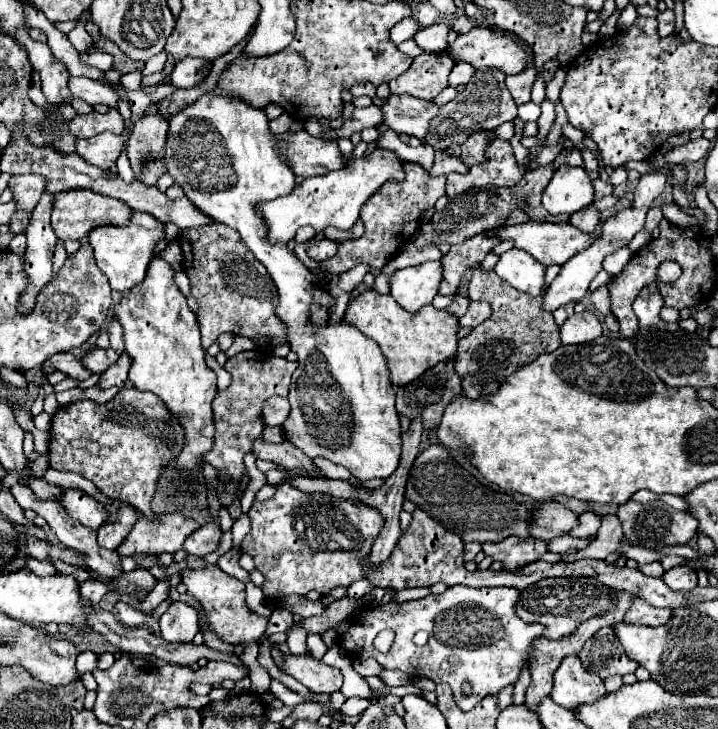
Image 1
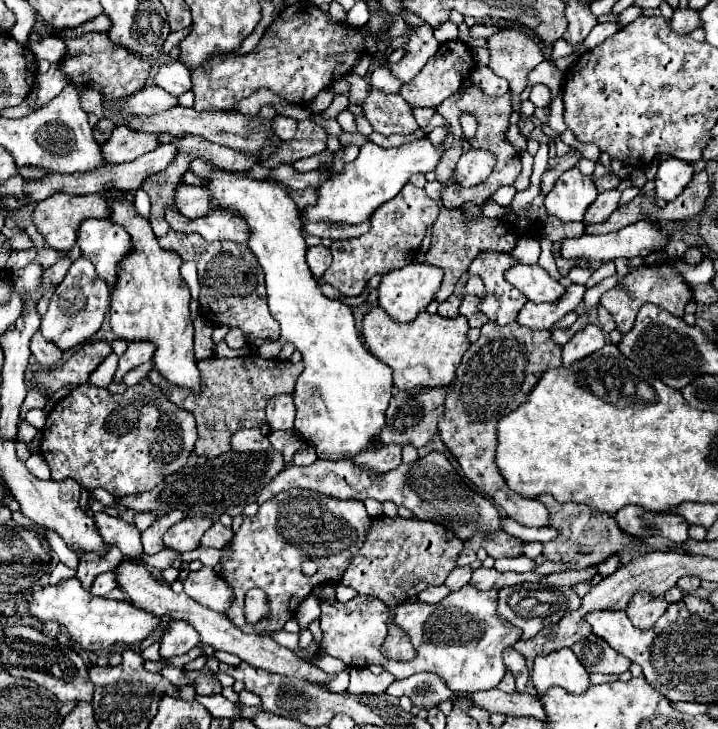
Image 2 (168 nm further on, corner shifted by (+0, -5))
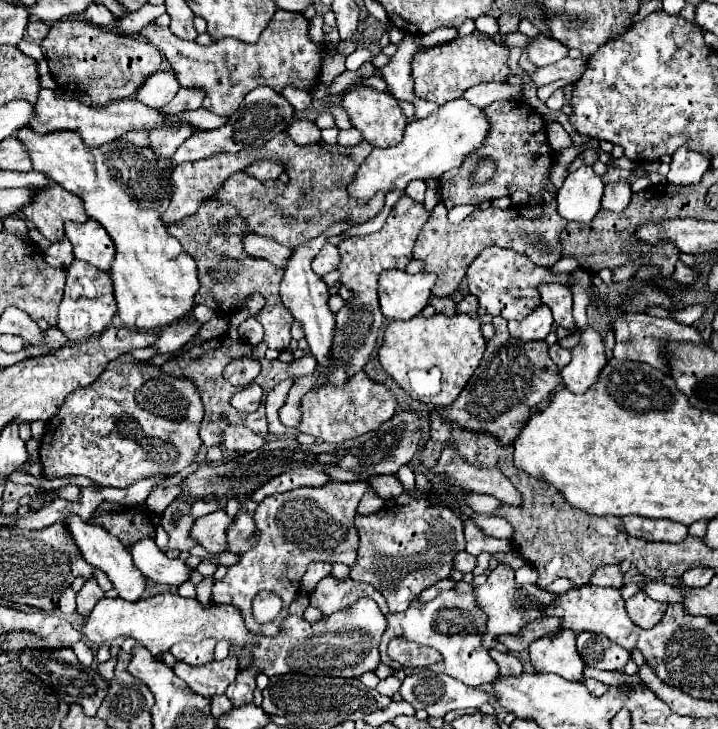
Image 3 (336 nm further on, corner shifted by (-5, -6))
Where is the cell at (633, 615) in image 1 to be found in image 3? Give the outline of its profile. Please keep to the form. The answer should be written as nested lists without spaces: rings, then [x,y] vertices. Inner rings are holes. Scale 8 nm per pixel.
[[[638,591],[636,595],[632,595],[626,601],[626,611],[628,611],[634,625],[638,625],[642,629],[650,629],[662,619],[666,605],[650,599],[644,591]]]

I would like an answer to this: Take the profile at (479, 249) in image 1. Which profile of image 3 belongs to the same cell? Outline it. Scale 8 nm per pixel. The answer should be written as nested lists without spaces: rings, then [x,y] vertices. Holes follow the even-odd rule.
[[[556,201],[552,203],[538,203],[538,205],[520,205],[520,207],[510,207],[510,209],[494,209],[488,207],[484,211],[472,211],[464,223],[460,225],[452,225],[446,219],[446,207],[444,203],[438,203],[428,221],[424,223],[416,245],[414,245],[414,259],[426,261],[426,271],[434,273],[436,285],[432,287],[432,293],[438,297],[448,297],[450,293],[454,293],[460,285],[460,281],[466,275],[468,265],[480,255],[480,251],[484,247],[490,245],[498,245],[498,247],[506,247],[506,249],[514,249],[524,253],[526,257],[530,257],[536,265],[544,265],[544,267],[552,267],[558,259],[560,259],[560,245],[558,245],[558,237],[564,231],[566,221],[558,215],[556,211]],[[534,241],[544,241],[548,245],[548,251],[540,253],[534,249]]]

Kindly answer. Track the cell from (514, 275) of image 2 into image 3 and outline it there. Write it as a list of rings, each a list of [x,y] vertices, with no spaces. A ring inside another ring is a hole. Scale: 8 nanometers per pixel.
[[[542,285],[540,295],[542,295],[542,303],[550,307],[554,321],[560,327],[568,329],[572,335],[578,329],[572,317],[572,291],[564,285]]]

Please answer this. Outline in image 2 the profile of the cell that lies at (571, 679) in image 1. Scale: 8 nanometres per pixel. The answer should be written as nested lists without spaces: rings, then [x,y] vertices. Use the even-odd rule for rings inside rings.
[[[567,648],[535,658],[531,678],[539,694],[545,694],[553,686],[563,688],[569,694],[583,694],[591,686],[589,672]]]

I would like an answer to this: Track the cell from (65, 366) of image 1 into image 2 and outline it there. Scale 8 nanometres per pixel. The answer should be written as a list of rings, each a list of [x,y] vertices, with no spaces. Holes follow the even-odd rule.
[[[39,332],[31,338],[31,352],[37,358],[37,362],[45,368],[47,366],[55,368],[55,366],[61,366],[61,362],[63,362],[63,352],[59,352],[59,348],[53,346],[51,342],[47,342]]]

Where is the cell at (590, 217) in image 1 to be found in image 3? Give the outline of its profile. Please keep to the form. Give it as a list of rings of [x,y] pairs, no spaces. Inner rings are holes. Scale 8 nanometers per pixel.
[[[628,181],[608,183],[604,187],[604,195],[602,195],[602,209],[620,213],[628,207],[630,197],[632,197],[632,193],[630,193],[630,183]]]

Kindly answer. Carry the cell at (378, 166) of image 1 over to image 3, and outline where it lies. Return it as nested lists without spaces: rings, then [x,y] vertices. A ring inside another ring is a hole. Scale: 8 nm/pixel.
[[[464,97],[444,103],[436,113],[406,125],[404,139],[388,149],[374,149],[360,165],[348,193],[366,203],[376,191],[404,191],[412,179],[438,179],[442,173],[460,167],[464,159],[482,147],[488,135],[488,115],[482,107],[472,105]]]

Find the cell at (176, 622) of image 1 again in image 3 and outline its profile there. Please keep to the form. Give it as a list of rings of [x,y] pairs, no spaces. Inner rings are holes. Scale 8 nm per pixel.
[[[204,639],[202,643],[178,643],[170,649],[170,653],[178,661],[198,667],[214,661],[214,647],[216,647],[216,639]]]

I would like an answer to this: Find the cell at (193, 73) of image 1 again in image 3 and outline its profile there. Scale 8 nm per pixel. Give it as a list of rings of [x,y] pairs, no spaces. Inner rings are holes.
[[[158,71],[156,75],[150,75],[150,79],[144,81],[144,87],[136,93],[136,99],[144,103],[146,107],[158,109],[164,107],[180,89],[180,83],[174,77],[174,71]]]

